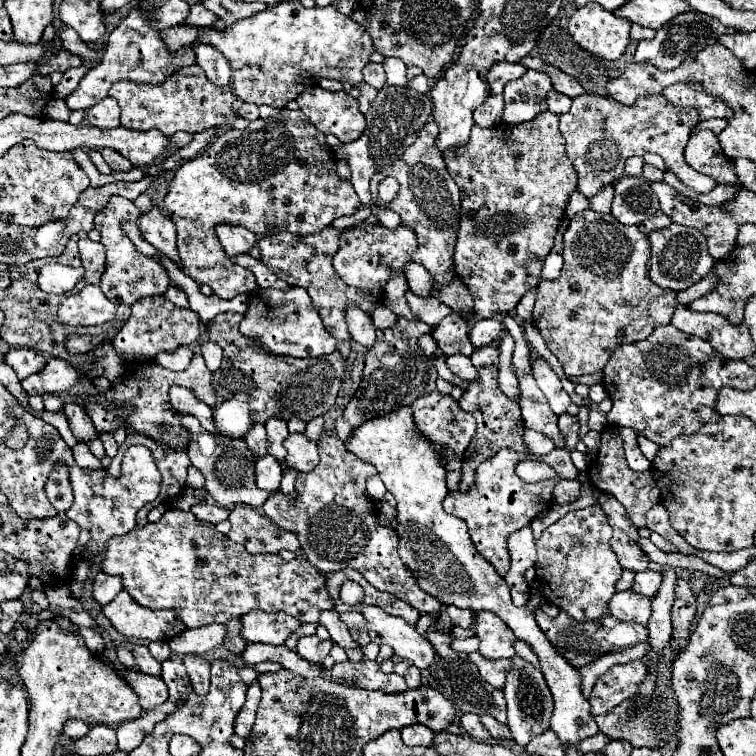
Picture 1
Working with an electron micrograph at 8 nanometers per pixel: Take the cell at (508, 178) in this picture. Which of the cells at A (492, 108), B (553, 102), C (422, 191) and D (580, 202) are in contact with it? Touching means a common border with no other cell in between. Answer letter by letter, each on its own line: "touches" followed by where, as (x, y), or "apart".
A: touches (488, 127)
B: touches (553, 113)
C: touches (460, 209)
D: touches (567, 202)

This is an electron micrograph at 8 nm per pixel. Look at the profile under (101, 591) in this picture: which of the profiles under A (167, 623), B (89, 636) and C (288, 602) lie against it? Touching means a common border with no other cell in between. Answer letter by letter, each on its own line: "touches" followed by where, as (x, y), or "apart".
A: touches (113, 598)
B: apart
C: touches (116, 576)

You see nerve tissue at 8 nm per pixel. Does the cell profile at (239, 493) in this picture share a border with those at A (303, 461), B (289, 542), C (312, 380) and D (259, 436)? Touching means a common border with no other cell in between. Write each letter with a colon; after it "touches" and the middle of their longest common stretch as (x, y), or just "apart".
A: apart
B: touches (243, 504)
C: touches (230, 436)
D: touches (250, 447)

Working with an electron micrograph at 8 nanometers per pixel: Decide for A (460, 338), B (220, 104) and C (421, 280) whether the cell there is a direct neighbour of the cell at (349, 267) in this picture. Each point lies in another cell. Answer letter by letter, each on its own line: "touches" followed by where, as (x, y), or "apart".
A: apart
B: apart
C: touches (405, 266)

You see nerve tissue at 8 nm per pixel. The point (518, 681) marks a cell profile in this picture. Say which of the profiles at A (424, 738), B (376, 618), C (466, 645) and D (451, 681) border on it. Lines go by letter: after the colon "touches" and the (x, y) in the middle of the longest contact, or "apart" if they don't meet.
A: apart
B: apart
C: apart
D: touches (505, 705)

